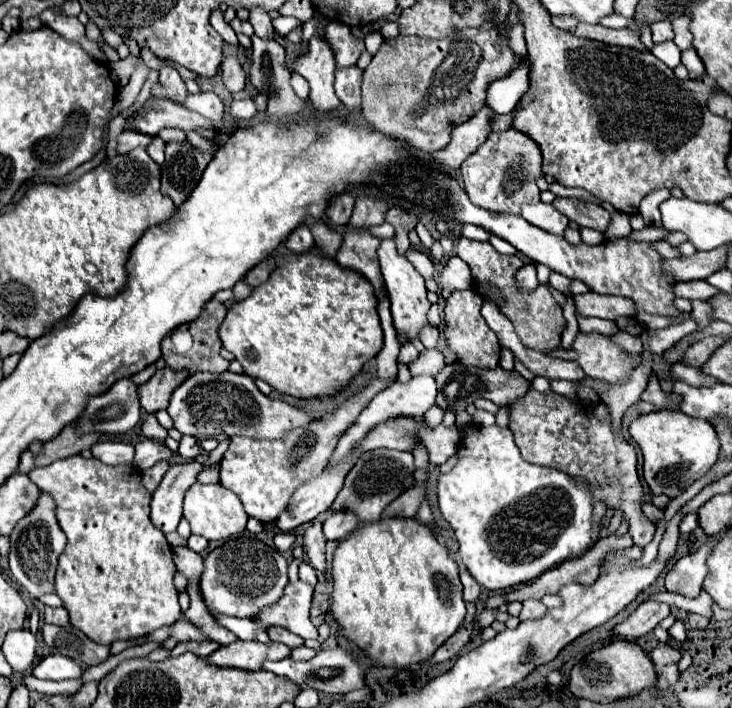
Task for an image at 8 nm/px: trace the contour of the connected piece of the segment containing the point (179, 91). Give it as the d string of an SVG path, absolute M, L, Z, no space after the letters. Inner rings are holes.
M163 66L159 70L159 82L165 86L165 92L171 100L183 100L187 94L185 82L181 80L179 72L173 66Z

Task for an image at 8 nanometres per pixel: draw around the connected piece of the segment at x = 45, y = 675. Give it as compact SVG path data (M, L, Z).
M61 654L45 656L33 670L33 676L41 680L69 680L69 678L79 678L81 674L83 668L75 660L69 660L67 656Z

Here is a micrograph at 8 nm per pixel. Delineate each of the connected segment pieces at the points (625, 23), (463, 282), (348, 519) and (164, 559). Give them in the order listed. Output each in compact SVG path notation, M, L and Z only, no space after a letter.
M611 14L611 16L603 18L601 24L609 26L609 28L629 28L633 24L633 18L625 18L621 14Z
M451 256L447 260L447 264L443 266L437 282L439 282L441 288L449 288L451 292L465 290L465 288L473 286L473 278L471 278L469 266L459 256Z
M335 514L323 524L323 534L327 540L343 540L355 526L357 518L353 514Z
M65 458L45 468L35 468L29 478L47 490L57 504L57 520L67 536L67 546L59 556L55 574L55 592L63 600L71 624L87 634L97 644L113 644L115 640L131 640L155 632L157 628L171 626L181 618L177 590L173 586L175 564L171 546L161 530L149 520L151 494L141 484L141 472L131 464L109 466L97 458Z

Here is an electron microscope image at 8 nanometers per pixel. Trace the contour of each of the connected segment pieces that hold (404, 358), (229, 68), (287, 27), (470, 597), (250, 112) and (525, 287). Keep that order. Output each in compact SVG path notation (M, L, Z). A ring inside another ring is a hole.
M405 342L405 344L401 346L401 352L399 352L399 360L401 360L401 362L411 364L417 356L419 356L419 352L417 352L417 348L415 348L411 342Z
M225 56L221 62L221 76L223 76L223 84L227 86L229 92L239 92L245 88L245 80L247 74L241 68L241 62L237 60L237 56Z
M279 16L279 18L273 20L273 28L275 28L281 36L289 34L291 30L295 30L295 28L301 26L301 24L303 24L303 22L297 20L297 18L293 18L293 16Z
M467 570L461 572L461 584L463 584L463 600L465 602L475 602L479 598L481 586L473 580L473 576Z
M233 100L229 106L229 116L237 122L249 122L257 114L253 100Z
M525 264L523 268L519 268L517 274L515 274L515 282L517 282L519 292L533 292L539 286L535 266L533 264Z

